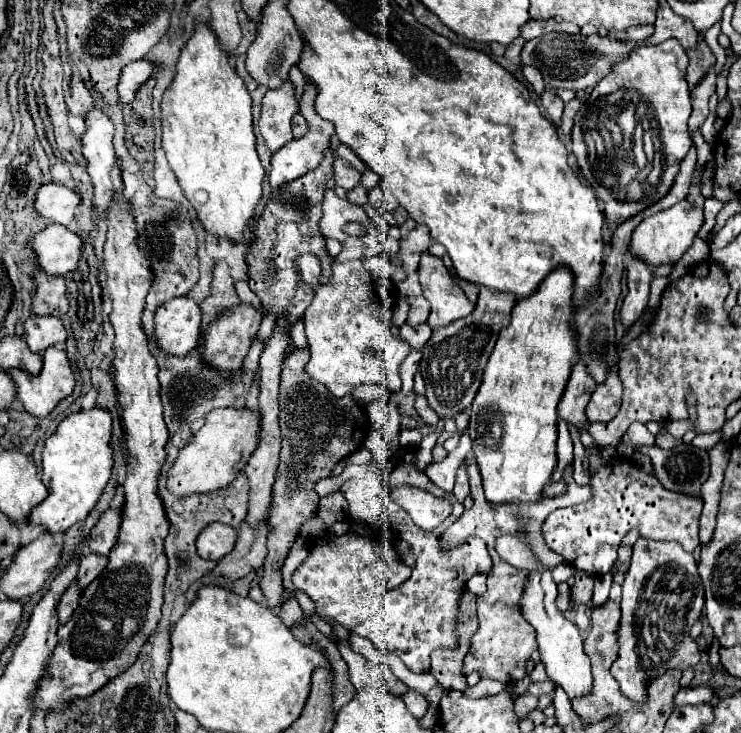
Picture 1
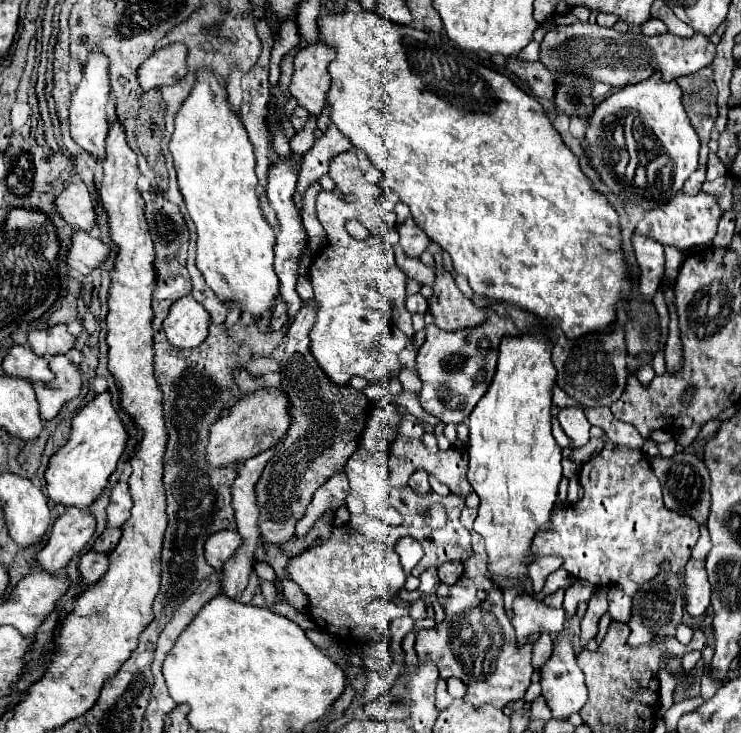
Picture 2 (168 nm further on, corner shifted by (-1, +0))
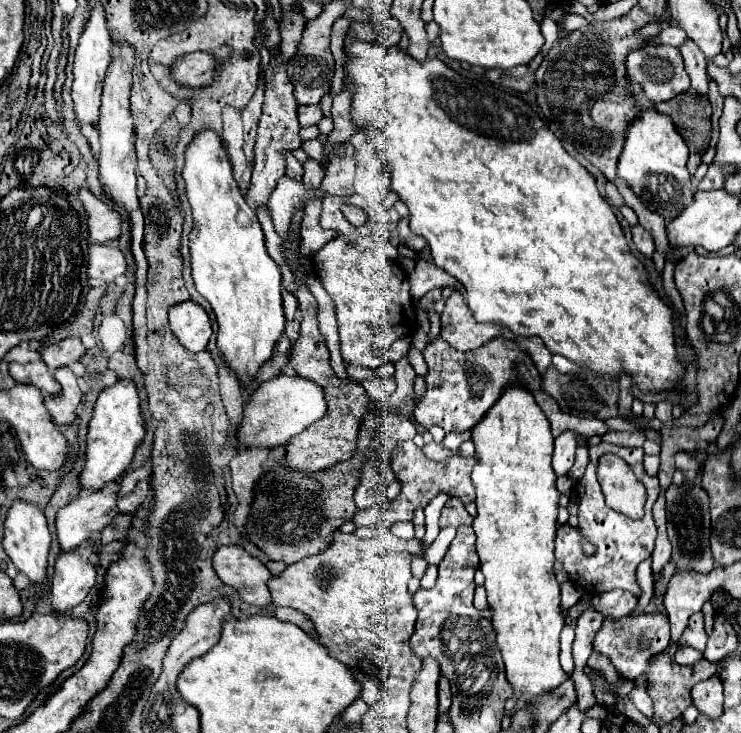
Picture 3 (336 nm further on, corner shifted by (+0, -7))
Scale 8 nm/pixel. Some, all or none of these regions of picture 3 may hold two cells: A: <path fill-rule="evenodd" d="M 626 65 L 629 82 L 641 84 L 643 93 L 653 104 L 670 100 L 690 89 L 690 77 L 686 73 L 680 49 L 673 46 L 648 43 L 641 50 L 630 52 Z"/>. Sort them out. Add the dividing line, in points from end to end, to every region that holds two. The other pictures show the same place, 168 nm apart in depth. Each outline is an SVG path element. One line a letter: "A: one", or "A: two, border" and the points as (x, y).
A: one

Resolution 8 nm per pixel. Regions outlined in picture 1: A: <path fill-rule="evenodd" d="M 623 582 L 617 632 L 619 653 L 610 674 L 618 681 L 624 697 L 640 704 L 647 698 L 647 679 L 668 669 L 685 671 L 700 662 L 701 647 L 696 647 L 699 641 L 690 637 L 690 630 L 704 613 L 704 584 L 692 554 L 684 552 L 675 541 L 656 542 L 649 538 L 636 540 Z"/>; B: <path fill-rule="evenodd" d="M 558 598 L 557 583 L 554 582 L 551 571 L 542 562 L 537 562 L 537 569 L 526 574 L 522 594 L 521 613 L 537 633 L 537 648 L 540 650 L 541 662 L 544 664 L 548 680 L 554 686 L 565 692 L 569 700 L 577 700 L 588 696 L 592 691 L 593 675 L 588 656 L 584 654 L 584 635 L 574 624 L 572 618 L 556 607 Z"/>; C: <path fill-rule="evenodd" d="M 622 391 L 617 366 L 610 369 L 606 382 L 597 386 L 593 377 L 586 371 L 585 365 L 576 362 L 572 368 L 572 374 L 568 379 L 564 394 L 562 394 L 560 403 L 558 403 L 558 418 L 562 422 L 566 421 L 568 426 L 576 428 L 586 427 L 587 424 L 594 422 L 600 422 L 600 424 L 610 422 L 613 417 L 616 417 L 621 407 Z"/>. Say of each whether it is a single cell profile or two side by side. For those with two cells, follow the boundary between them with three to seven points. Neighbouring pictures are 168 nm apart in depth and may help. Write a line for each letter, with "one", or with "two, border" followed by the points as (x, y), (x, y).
A: one
B: one
C: two, border (597, 386), (591, 393), (585, 406), (584, 413), (587, 423)

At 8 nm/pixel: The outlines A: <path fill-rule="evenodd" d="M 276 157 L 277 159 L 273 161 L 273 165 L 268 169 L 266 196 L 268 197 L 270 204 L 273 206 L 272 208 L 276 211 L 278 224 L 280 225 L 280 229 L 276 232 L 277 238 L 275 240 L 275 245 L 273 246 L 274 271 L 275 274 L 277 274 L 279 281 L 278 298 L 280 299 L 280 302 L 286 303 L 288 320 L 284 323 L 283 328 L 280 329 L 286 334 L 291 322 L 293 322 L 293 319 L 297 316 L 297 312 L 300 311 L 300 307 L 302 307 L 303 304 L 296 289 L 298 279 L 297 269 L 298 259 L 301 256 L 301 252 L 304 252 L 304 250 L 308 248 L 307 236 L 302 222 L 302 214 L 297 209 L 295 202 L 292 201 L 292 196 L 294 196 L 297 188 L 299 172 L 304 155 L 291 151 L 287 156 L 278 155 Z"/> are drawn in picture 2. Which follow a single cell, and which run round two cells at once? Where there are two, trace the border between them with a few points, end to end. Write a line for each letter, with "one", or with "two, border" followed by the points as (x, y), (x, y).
A: one

